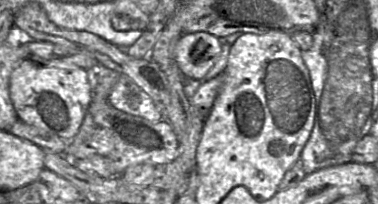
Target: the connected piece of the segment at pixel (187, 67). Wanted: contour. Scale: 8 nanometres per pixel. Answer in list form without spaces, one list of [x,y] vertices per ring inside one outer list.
[[[207,32],[186,33],[177,41],[174,57],[186,78],[202,81],[221,51],[218,37]]]

